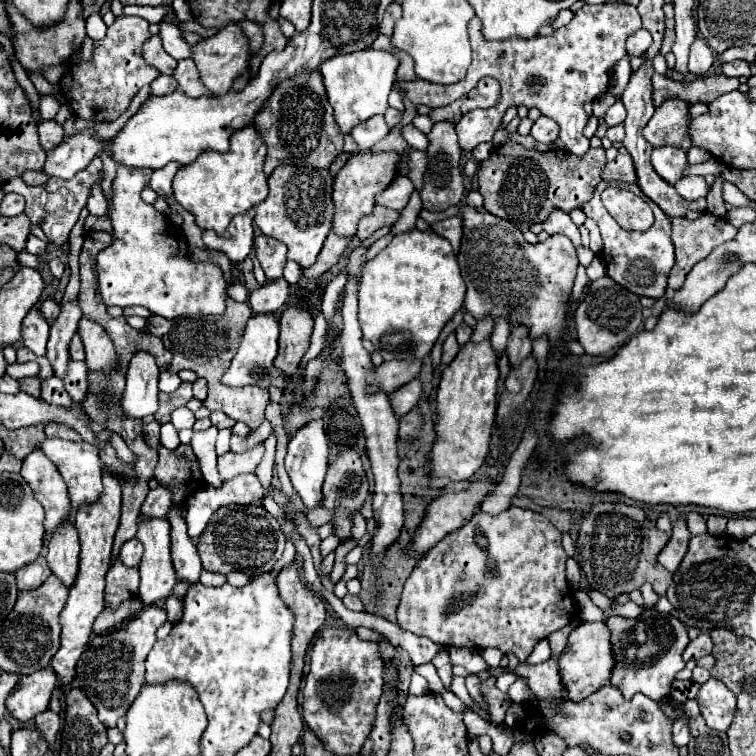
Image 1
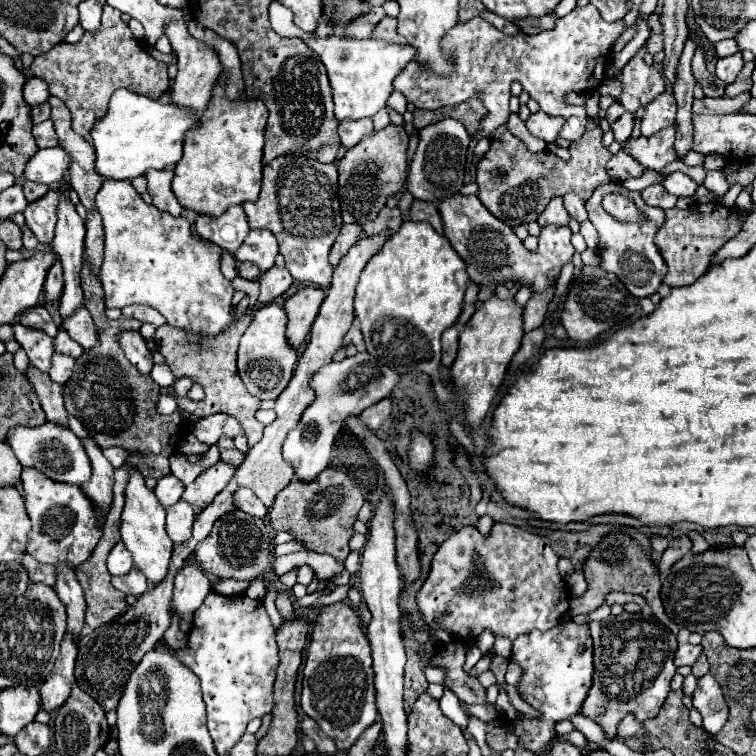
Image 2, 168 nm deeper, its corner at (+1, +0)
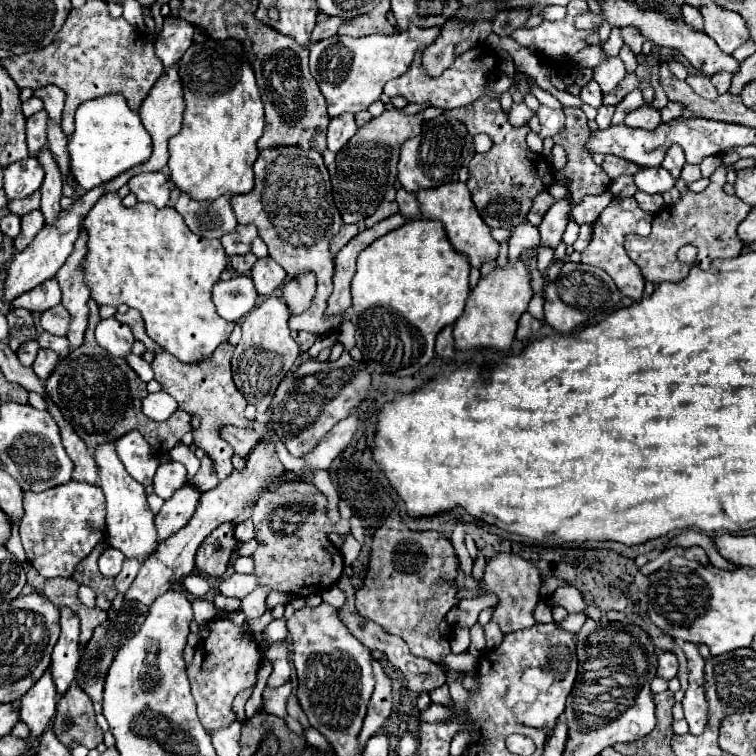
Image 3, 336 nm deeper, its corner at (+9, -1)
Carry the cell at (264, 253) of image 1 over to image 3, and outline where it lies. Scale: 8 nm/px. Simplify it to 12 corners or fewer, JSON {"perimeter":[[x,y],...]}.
{"perimeter":[[237,225],[221,237],[229,257],[251,253],[255,225]]}

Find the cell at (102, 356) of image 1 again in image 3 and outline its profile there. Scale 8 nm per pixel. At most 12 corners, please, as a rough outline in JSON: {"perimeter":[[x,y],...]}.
{"perimeter":[[63,305],[41,315],[41,327],[57,337],[67,337],[69,311]]}

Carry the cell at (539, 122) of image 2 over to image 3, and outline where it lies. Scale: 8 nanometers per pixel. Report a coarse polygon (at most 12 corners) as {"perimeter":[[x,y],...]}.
{"perimeter":[[525,103],[507,113],[513,127],[529,125],[533,111]]}

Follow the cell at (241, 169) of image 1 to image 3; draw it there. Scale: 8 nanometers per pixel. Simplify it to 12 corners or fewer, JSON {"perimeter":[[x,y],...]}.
{"perimeter":[[235,39],[179,61],[171,183],[195,201],[253,189],[263,103]]}

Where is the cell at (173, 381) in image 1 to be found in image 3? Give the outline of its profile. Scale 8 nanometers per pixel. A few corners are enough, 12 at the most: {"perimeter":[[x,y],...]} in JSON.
{"perimeter":[[129,353],[127,363],[135,373],[149,383],[153,369],[139,355]]}

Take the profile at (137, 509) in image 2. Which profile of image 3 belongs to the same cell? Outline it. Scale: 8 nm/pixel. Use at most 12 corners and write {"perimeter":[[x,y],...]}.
{"perimeter":[[115,445],[95,449],[107,541],[145,561],[157,547],[145,487]]}

